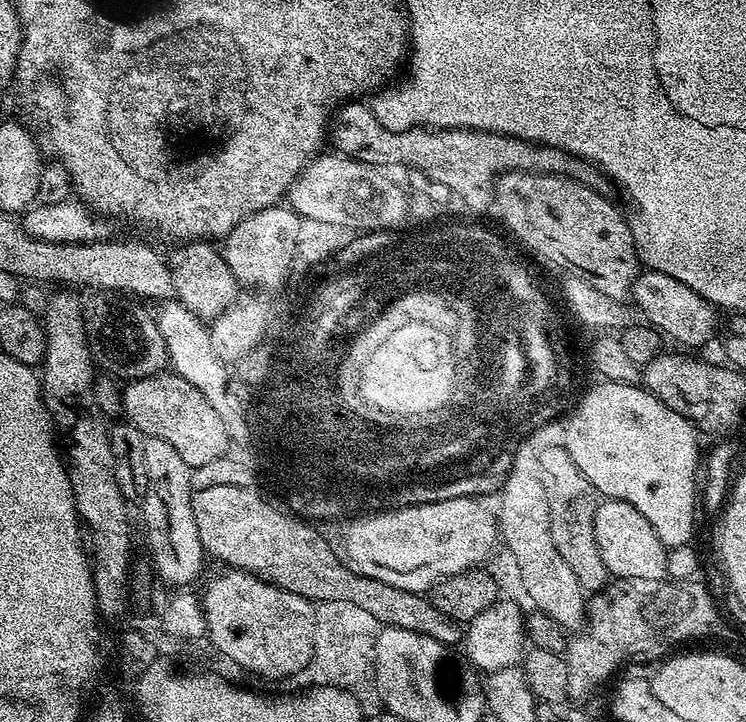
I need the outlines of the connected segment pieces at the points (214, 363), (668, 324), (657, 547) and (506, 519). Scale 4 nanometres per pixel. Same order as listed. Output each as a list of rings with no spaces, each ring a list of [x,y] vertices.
[[[177,299],[163,301],[159,307],[160,309],[155,309],[154,315],[158,330],[162,334],[162,342],[166,342],[171,371],[175,375],[186,378],[186,382],[190,382],[190,386],[194,386],[208,399],[210,406],[214,406],[221,414],[227,413],[227,408],[235,402],[236,396],[234,393],[228,392],[227,370],[229,369],[224,362],[219,360],[218,354],[214,354],[214,346],[210,346],[209,325],[205,321],[198,319],[190,310],[186,310],[186,306]]]
[[[651,270],[641,271],[632,283],[631,303],[640,307],[645,321],[657,332],[685,344],[685,349],[694,350],[699,344],[704,344],[716,332],[717,309],[706,298],[702,298],[690,286],[678,282],[678,278],[670,278],[670,274],[662,274]]]
[[[601,499],[596,505],[594,514],[594,538],[598,538],[598,550],[602,554],[602,562],[606,562],[606,570],[613,577],[621,580],[662,580],[668,575],[666,558],[668,549],[654,534],[654,526],[630,506],[630,502]]]
[[[519,445],[512,456],[511,468],[499,490],[501,501],[501,515],[498,521],[504,527],[508,536],[506,541],[507,553],[514,560],[516,572],[520,575],[520,584],[524,587],[526,595],[532,599],[531,607],[537,612],[548,614],[554,618],[565,630],[576,630],[584,623],[586,615],[586,593],[578,578],[570,571],[570,566],[559,556],[555,549],[554,538],[550,533],[550,508],[543,483],[543,468],[538,459],[538,450],[535,447]]]

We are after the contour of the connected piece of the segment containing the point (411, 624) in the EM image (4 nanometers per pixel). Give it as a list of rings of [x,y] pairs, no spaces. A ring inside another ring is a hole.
[[[217,458],[192,469],[194,526],[198,526],[198,538],[202,538],[202,546],[211,559],[213,556],[233,571],[250,573],[313,602],[346,600],[371,613],[383,627],[426,634],[445,646],[461,643],[461,621],[442,614],[423,593],[387,586],[353,571],[340,556],[336,557],[327,538],[311,528],[307,519],[283,507],[275,508],[271,499],[257,495],[252,484],[239,485],[242,476],[231,458]]]

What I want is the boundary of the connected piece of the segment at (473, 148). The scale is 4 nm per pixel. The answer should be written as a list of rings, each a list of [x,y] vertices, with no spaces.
[[[360,102],[341,103],[331,117],[330,144],[337,153],[375,166],[406,162],[425,172],[433,185],[441,184],[441,189],[453,192],[457,201],[473,213],[484,212],[487,208],[489,211],[493,207],[494,185],[501,172],[554,172],[573,178],[585,175],[585,165],[561,148],[546,148],[516,136],[469,128],[412,128],[409,132],[391,132],[372,115],[367,103],[356,103]]]

